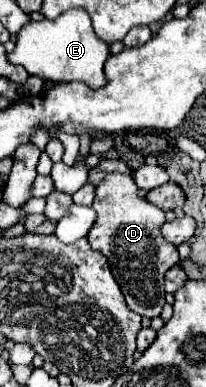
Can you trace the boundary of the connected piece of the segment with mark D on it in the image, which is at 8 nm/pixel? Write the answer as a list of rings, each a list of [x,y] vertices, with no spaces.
[[[108,174],[96,188],[92,208],[98,218],[88,234],[88,242],[108,258],[128,308],[146,318],[160,316],[162,306],[166,304],[164,274],[180,262],[178,250],[160,234],[160,226],[166,222],[164,210],[156,208],[146,198],[140,198],[138,186],[128,174]]]

